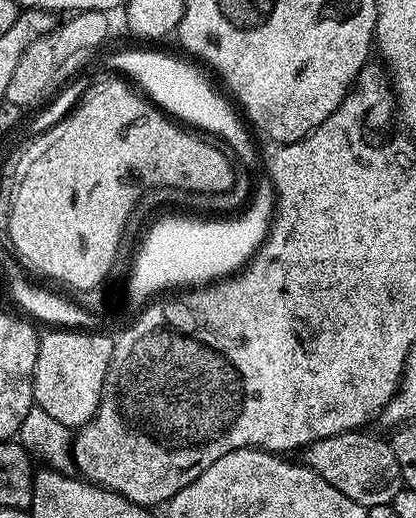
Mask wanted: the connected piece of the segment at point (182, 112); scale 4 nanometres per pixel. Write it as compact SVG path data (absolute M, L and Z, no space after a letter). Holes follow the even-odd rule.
M129 50L119 53L116 67L123 73L129 70L130 73L137 74L137 77L141 78L141 82L149 87L151 92L149 98L161 99L163 104L161 110L166 115L172 116L182 123L190 122L190 124L185 124L190 127L198 126L198 128L193 127L198 131L210 130L211 133L218 134L222 138L220 141L234 155L237 153L239 157L246 158L249 162L256 160L257 150L253 147L248 132L245 131L246 123L239 117L238 111L232 105L229 107L217 95L216 88L191 63L184 62L181 58L172 58L169 54L160 54L157 50ZM236 113L239 119L237 119Z

